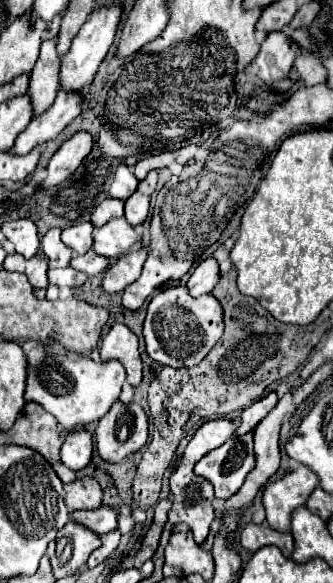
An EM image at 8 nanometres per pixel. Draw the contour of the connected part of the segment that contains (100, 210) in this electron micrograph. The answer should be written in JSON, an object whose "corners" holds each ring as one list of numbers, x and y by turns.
{"corners":[[108,196,108,198,106,198,102,204,98,204,96,210,92,212,92,224,94,224,94,226,102,226,102,224,106,224,106,222,112,220,112,218,120,218,122,212,124,212,124,202,118,200,118,198]]}

